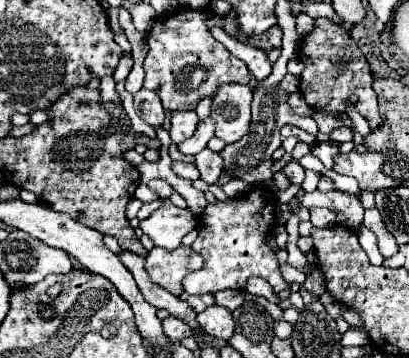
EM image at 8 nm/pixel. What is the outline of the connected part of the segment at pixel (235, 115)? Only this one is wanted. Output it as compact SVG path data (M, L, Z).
M242 84L220 86L212 102L212 118L216 120L216 136L226 144L238 142L250 128L252 88Z

